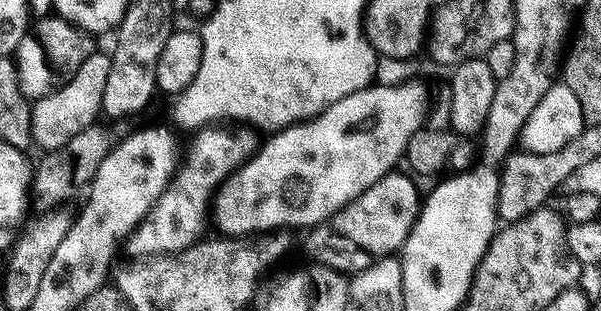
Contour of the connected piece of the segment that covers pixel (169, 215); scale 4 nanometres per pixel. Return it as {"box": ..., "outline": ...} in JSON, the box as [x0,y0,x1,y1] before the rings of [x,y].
{"box":[127,127,259,257],"outline":[[[205,127],[196,134],[193,150],[188,150],[187,160],[180,166],[163,196],[153,205],[153,210],[127,239],[129,257],[145,257],[150,253],[178,253],[197,244],[211,198],[221,182],[237,169],[258,148],[259,137],[252,128],[241,127],[238,133],[228,133],[225,127]]]}

